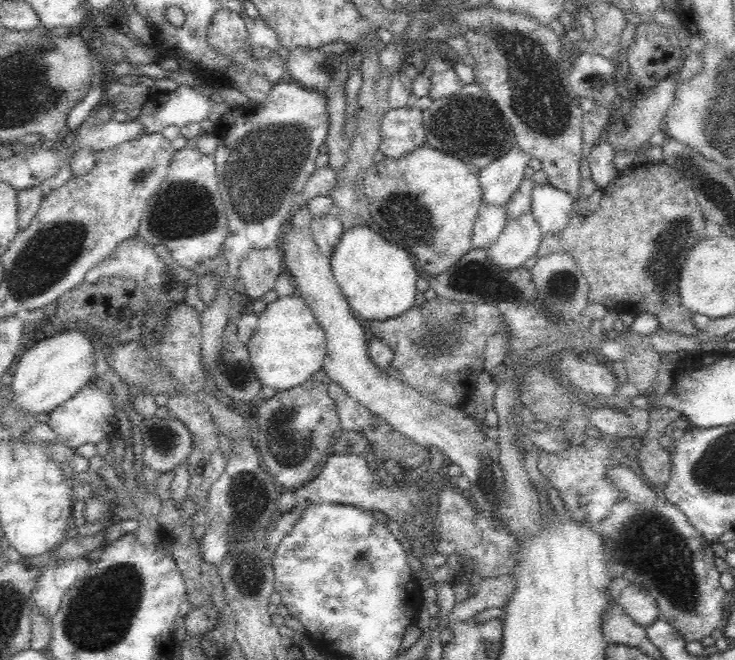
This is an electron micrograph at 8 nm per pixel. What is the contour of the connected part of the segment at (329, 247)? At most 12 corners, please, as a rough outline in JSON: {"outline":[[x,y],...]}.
{"outline":[[330,212],[312,220],[310,232],[326,258],[344,236],[342,222]]}

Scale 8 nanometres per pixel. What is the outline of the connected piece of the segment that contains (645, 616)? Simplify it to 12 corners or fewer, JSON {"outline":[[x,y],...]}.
{"outline":[[628,586],[614,602],[638,626],[660,616],[656,598]]}

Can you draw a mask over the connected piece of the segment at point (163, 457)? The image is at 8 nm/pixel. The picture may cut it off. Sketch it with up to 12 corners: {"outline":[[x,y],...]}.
{"outline":[[174,416],[142,420],[144,466],[168,474],[194,440]]}

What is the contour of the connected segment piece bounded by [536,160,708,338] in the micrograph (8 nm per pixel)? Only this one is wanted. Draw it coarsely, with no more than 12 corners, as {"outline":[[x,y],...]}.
{"outline":[[640,160],[536,256],[588,304],[696,338],[680,272],[706,238],[686,168]]}

